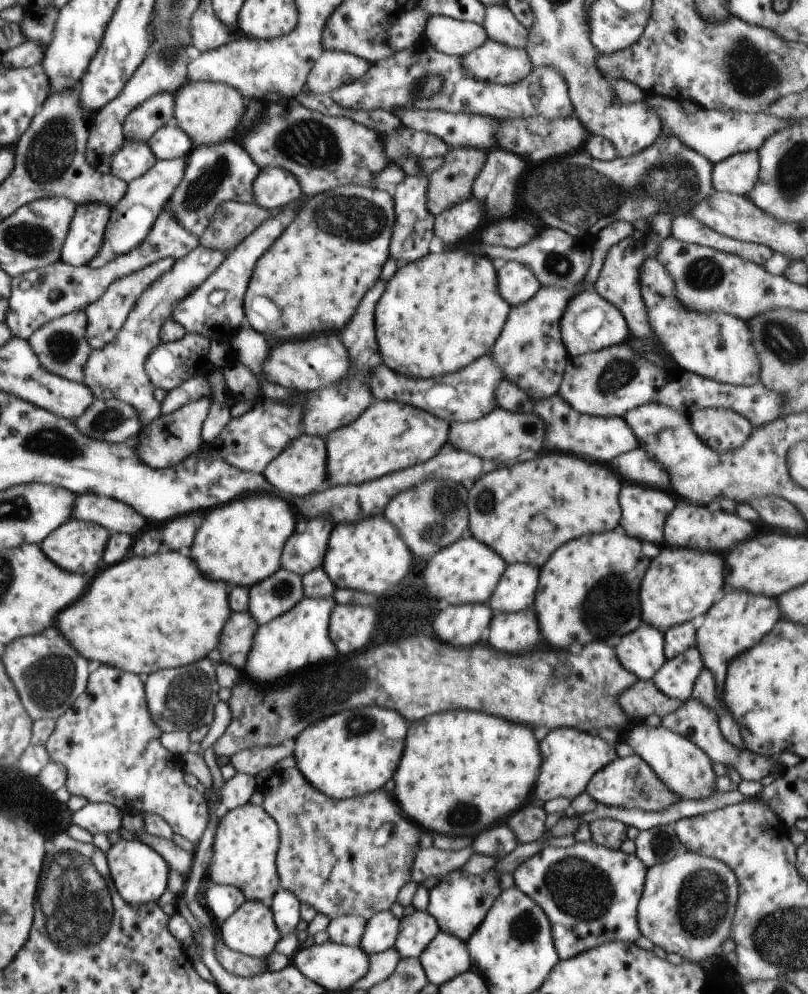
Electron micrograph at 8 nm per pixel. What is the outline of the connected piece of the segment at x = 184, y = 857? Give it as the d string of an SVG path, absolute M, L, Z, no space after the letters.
M146 830L142 832L136 832L140 836L140 841L144 844L150 845L164 860L168 863L169 868L176 868L182 878L188 879L188 876L192 870L192 862L194 853L189 853L177 846L172 840L166 840L165 838L158 838L153 834L148 834Z

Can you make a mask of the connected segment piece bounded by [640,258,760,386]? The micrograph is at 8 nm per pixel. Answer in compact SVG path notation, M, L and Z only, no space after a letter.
M646 258L644 266L640 268L640 288L642 288L642 298L648 310L648 322L652 326L652 332L660 340L660 344L679 367L687 372L732 385L751 386L759 383L760 360L752 345L749 325L746 321L726 314L726 312L696 312L688 310L678 298L674 289L676 282L668 274L666 268L658 262L656 258Z

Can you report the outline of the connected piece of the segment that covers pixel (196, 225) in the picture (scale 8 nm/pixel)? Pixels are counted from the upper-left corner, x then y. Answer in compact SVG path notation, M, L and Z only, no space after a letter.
M234 140L194 146L187 158L182 183L178 184L165 206L188 232L200 238L210 218L224 202L235 201L243 204L254 202L252 184L260 172L261 169L251 160L243 146Z

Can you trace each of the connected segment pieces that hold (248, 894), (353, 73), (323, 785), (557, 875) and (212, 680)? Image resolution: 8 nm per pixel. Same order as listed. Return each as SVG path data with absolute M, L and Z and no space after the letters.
M250 802L229 810L218 823L213 847L212 864L206 873L216 885L232 885L239 888L245 900L260 901L271 906L272 897L280 889L276 866L279 849L279 828L263 805Z
M324 51L308 76L306 87L315 94L328 94L363 78L372 66L364 58L339 51Z
M364 706L346 710L308 726L295 740L296 767L308 782L336 800L349 799L370 791L390 788L392 774L400 764L408 728L396 710Z
M576 842L568 848L546 847L528 858L513 873L515 887L536 902L550 920L552 940L559 959L567 960L606 942L632 942L642 936L638 928L637 907L644 889L647 867L635 854L588 842Z
M203 658L194 664L170 670L162 669L144 677L145 694L152 722L163 733L188 731L200 726L210 726L214 718L215 706L220 686L216 676L216 665L208 658Z

